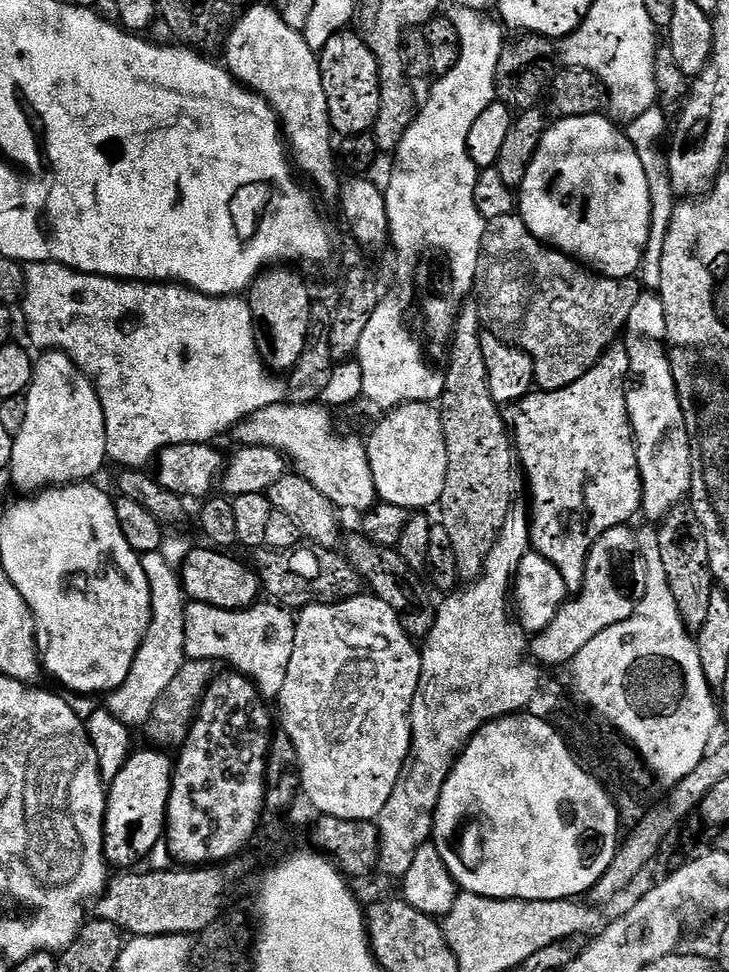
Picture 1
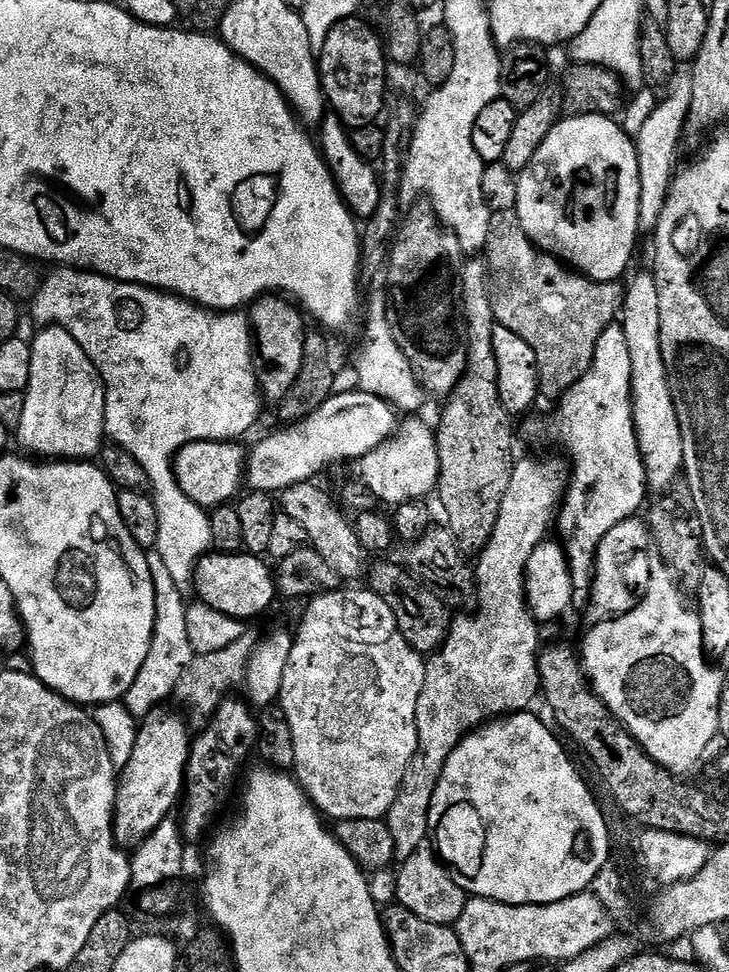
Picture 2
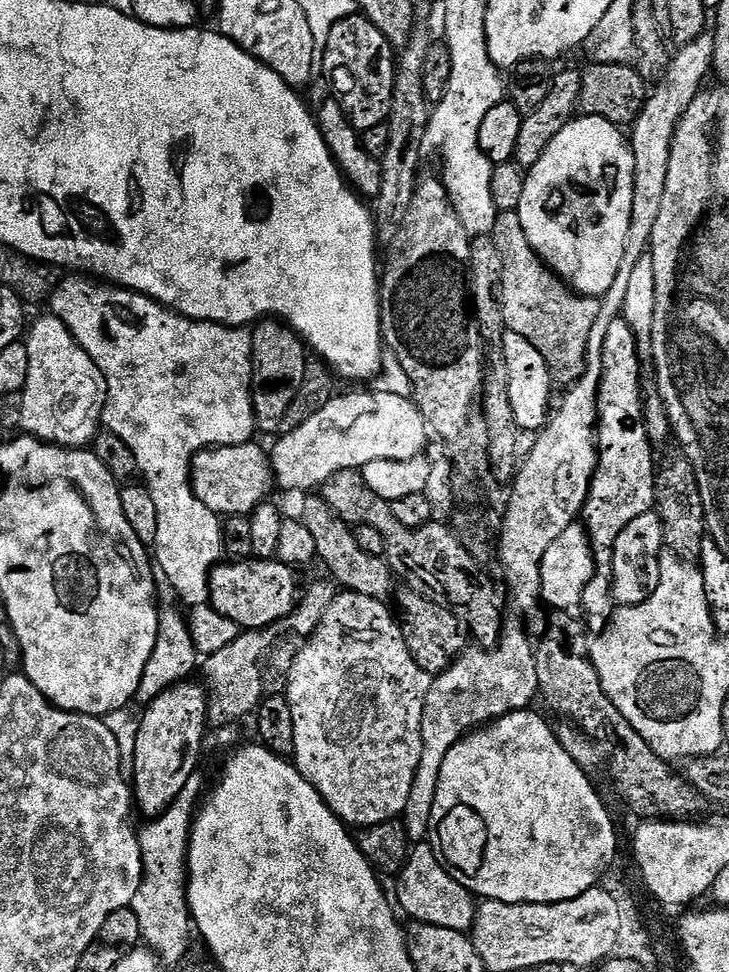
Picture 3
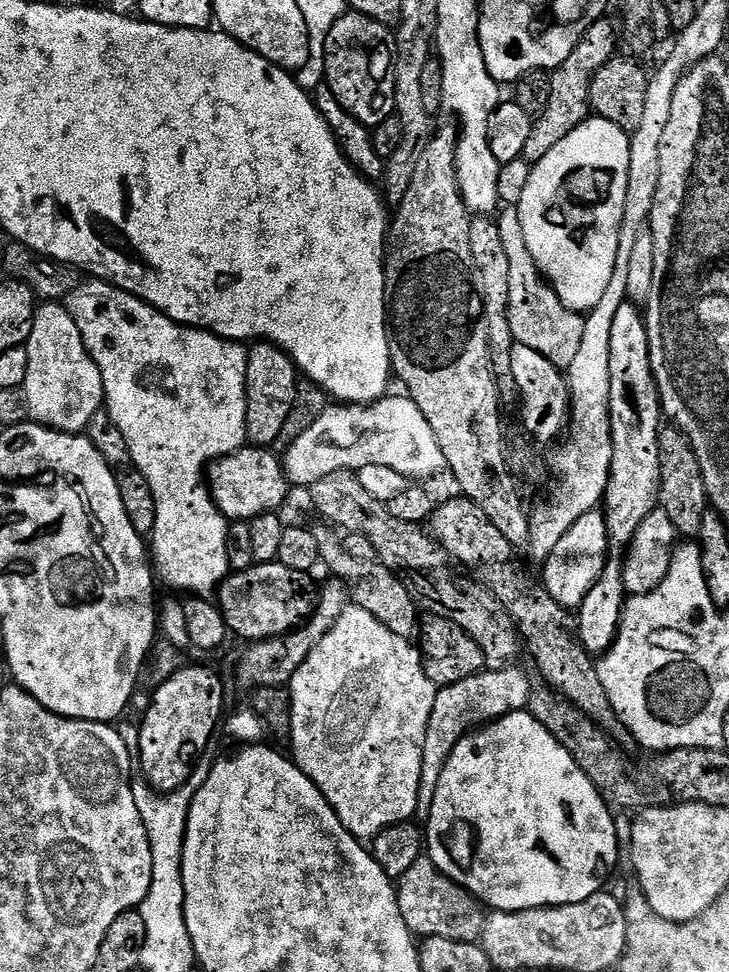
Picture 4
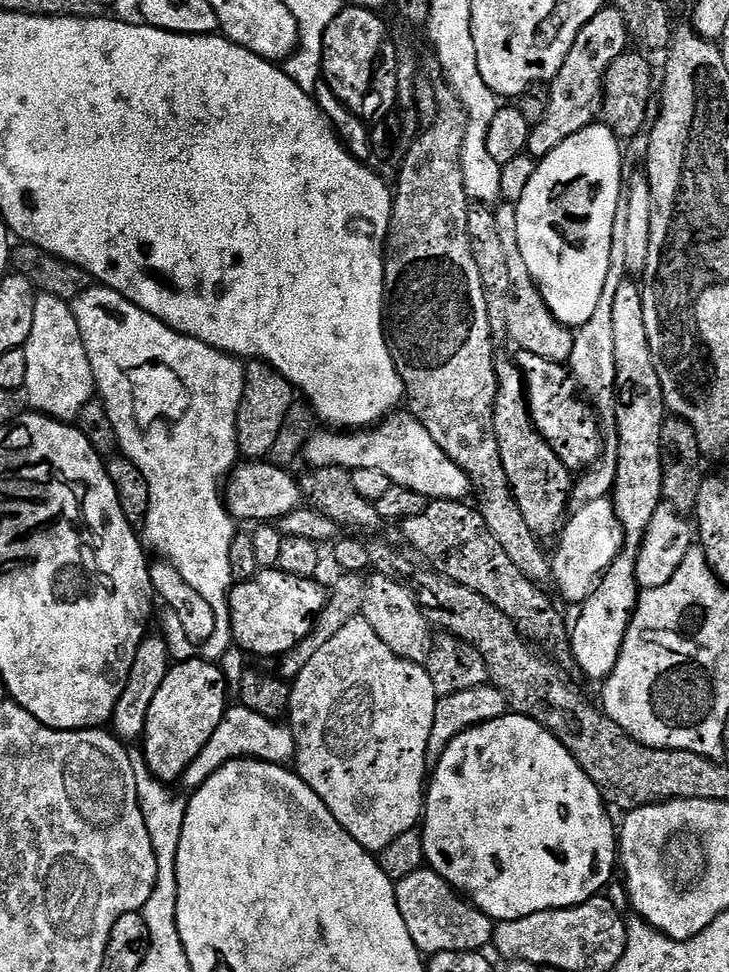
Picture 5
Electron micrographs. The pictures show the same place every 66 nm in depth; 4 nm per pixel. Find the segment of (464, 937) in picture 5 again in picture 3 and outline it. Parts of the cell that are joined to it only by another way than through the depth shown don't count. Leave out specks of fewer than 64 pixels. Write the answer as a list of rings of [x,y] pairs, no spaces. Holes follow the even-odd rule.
[[[416,842],[411,845],[408,860],[398,873],[396,896],[404,912],[417,924],[442,926],[446,930],[467,933],[472,927],[478,907],[471,892],[466,891],[454,878],[450,878],[440,857],[434,854],[431,844]]]

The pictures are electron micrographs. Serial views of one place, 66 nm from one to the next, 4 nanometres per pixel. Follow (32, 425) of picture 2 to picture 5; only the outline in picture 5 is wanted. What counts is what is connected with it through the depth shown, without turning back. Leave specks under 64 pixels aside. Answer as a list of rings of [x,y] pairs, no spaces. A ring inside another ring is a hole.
[[[37,295],[34,302],[34,322],[30,338],[23,346],[26,358],[26,382],[23,395],[33,404],[37,413],[53,418],[76,418],[80,406],[97,395],[96,373],[90,366],[78,322],[71,303],[63,296]]]

